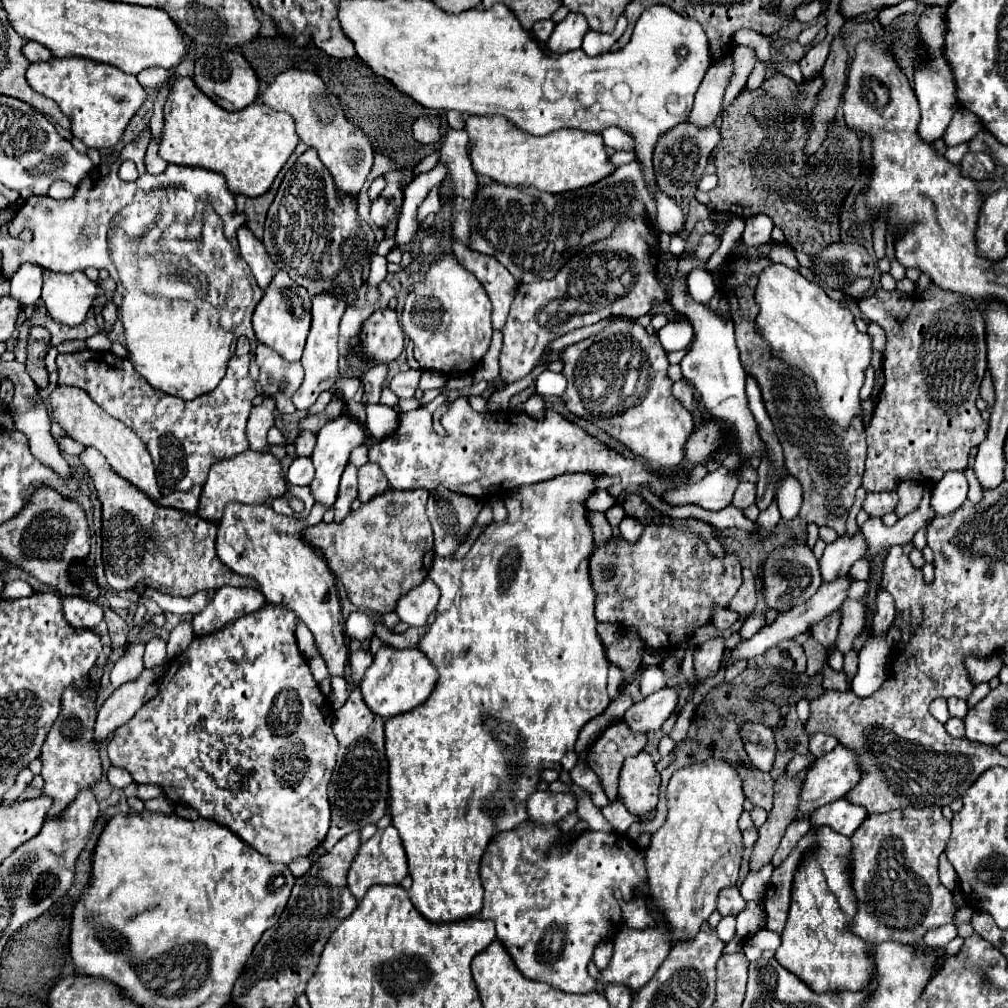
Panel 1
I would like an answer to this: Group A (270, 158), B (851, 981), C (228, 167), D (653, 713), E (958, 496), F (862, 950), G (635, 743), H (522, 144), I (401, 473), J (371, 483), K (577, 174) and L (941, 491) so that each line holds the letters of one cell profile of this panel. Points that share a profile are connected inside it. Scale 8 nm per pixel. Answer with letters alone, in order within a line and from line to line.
A C
B F
D
E L
G
H K
I
J

